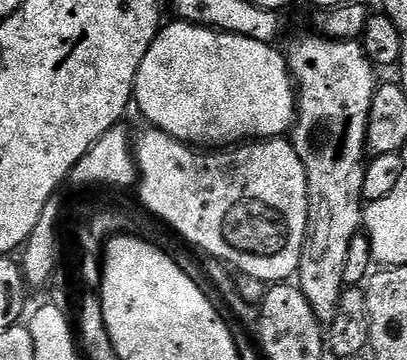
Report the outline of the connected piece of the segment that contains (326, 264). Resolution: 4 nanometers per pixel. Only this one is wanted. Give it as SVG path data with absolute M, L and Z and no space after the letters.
M321 34L314 36L298 36L290 44L290 49L285 49L286 63L290 66L290 75L296 85L296 115L292 129L292 143L300 162L304 162L304 170L308 178L308 226L304 246L300 254L300 266L296 273L296 287L302 291L304 298L308 298L308 306L312 306L312 314L323 326L329 326L336 318L336 310L340 306L342 289L344 287L344 262L348 262L348 246L352 246L352 238L360 234L364 224L364 201L362 198L362 187L364 186L364 174L368 163L366 151L366 135L368 134L368 110L372 110L372 98L376 87L376 69L371 60L366 56L358 40L331 40Z

